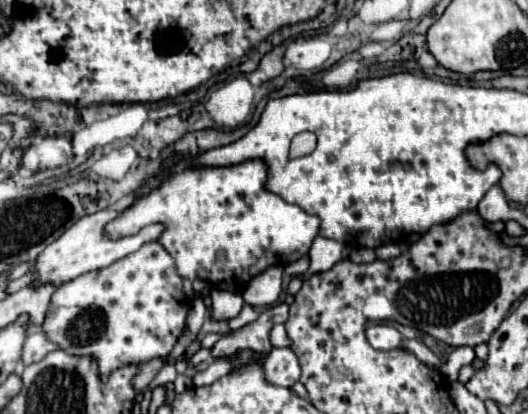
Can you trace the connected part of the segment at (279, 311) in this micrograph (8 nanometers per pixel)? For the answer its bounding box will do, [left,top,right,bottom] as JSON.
[210,304,288,358]

